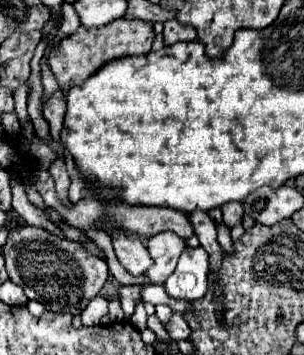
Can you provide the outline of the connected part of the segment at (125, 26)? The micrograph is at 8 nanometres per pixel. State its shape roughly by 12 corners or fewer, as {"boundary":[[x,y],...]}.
{"boundary":[[152,22],[78,26],[52,48],[62,90],[108,60],[150,52]]}

